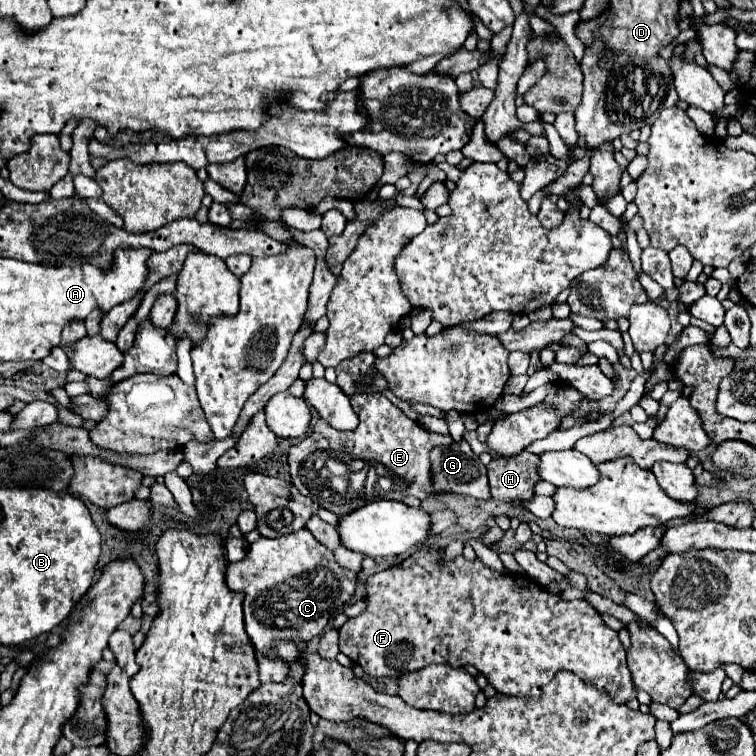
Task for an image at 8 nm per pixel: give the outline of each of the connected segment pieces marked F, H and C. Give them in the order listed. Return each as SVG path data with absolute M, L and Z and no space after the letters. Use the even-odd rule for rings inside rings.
M430 549L414 553L396 567L370 575L366 579L366 599L366 611L340 627L340 651L372 677L398 679L428 665L474 665L496 691L530 699L530 695L540 697L544 685L548 685L558 671L566 669L586 683L604 689L616 705L626 705L636 697L636 687L626 667L626 651L618 633L612 631L586 601L562 601L528 575L498 573L482 565L480 559L468 561L464 557L442 565L442 551Z
M522 451L522 455L512 459L494 459L488 465L492 499L514 505L532 501L536 497L534 487L540 481L538 459L540 455L528 451Z
M304 527L276 539L260 537L248 547L242 561L228 567L226 583L232 591L246 593L244 623L256 651L262 655L276 651L276 655L294 663L300 655L296 641L308 645L314 637L320 637L330 615L352 599L356 573L340 567L334 553L322 543L316 543L312 533Z

